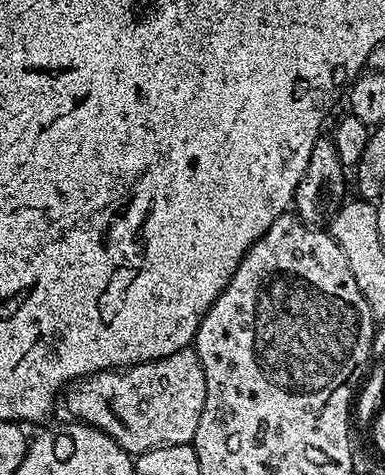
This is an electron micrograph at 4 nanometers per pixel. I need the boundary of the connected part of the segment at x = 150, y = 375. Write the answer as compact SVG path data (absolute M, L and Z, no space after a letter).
M195 349L179 350L165 358L155 358L149 362L140 362L136 366L125 366L123 368L113 368L103 370L97 374L88 374L85 378L75 378L69 382L62 391L62 397L59 399L59 409L64 409L72 418L80 418L81 423L87 424L103 434L109 434L117 444L130 455L144 454L148 450L153 450L159 446L187 446L192 441L194 432L198 432L198 419L202 416L202 404L206 404L206 372L202 368L202 360L198 360Z

